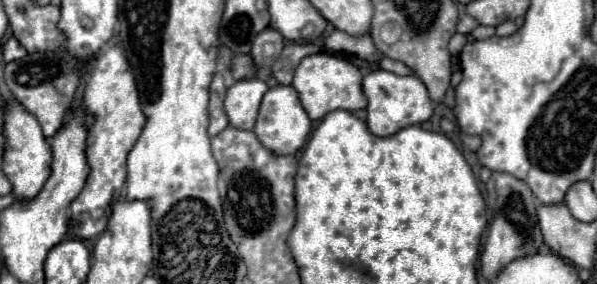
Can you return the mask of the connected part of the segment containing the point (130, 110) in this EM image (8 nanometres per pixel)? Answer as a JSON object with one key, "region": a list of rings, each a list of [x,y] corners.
{"region":[[[119,43],[99,53],[99,63],[95,63],[95,69],[85,85],[83,107],[89,113],[93,113],[97,119],[89,127],[89,139],[87,139],[87,161],[91,173],[87,177],[81,195],[71,203],[71,221],[77,237],[91,239],[101,235],[107,227],[109,207],[113,203],[113,191],[123,189],[125,185],[127,155],[135,139],[139,137],[143,123],[147,121],[139,103],[135,73],[131,71],[127,55]]]}

